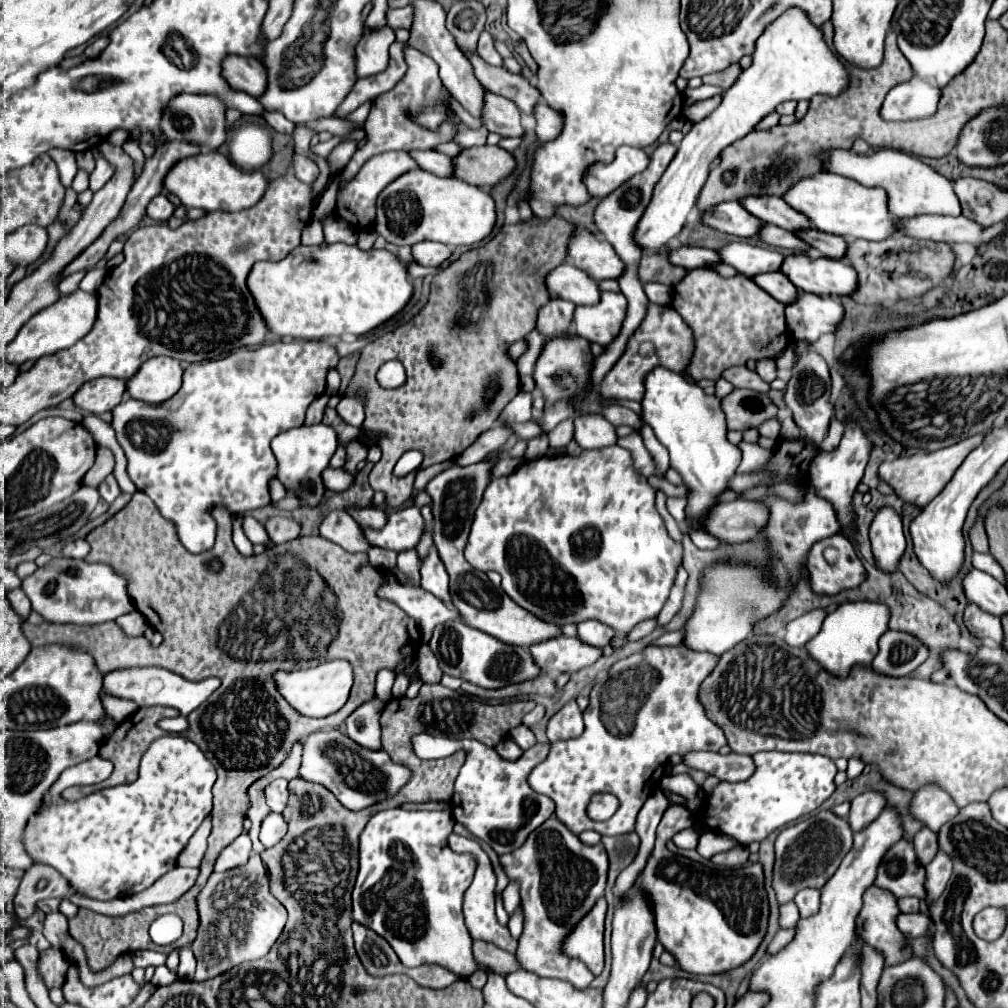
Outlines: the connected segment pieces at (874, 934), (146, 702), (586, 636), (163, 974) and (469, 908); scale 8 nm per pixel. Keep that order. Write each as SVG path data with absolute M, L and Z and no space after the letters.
M876 885L868 887L864 893L864 909L860 911L860 917L856 919L856 933L876 951L880 951L884 955L884 967L894 967L900 965L902 961L912 957L912 949L906 943L902 931L896 925L896 919L900 915L898 909L898 899L888 891L888 889L880 889Z
M126 667L126 669L116 669L104 675L104 693L112 693L116 697L132 699L140 707L150 707L150 705L164 705L164 707L174 707L182 715L188 715L196 707L200 707L220 685L220 679L210 677L198 683L186 681L184 677L162 669L162 667Z
M588 619L578 623L578 637L588 645L606 647L616 637L616 629L612 629L610 625L604 625L602 621Z
M156 967L154 971L154 977L152 977L152 985L160 987L160 985L172 985L178 981L178 975L174 971L170 971L168 967Z
M452 833L452 837L448 839L448 845L450 845L450 849L454 853L470 853L470 855L476 857L476 873L474 873L474 879L472 879L470 887L464 893L464 919L466 919L466 927L468 927L472 939L490 941L490 943L494 943L494 945L498 945L498 947L514 953L516 951L516 939L510 937L510 931L506 927L502 927L496 921L496 915L494 915L494 885L496 885L496 875L492 871L488 855L482 851L482 847L476 841L460 837L456 833Z

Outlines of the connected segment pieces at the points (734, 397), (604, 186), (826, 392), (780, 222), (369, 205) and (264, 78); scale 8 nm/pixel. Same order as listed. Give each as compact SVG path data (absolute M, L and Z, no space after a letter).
M734 389L724 397L724 413L728 417L728 429L752 429L760 427L768 419L778 417L778 407L766 393L750 389Z
M620 147L612 163L592 163L584 171L584 185L592 197L606 197L632 175L648 167L648 155L638 147Z
M796 341L796 365L792 369L792 377L786 387L784 401L794 413L796 425L804 431L806 439L820 445L828 433L832 419L832 403L830 403L830 373L826 361L818 353L806 353L806 343Z
M748 197L748 201L740 201L740 203L754 217L762 219L764 223L772 223L776 227L782 227L786 231L796 233L796 231L804 231L804 229L814 229L812 227L812 221L804 213L792 209L780 197L760 197L760 199L758 197L756 199L754 197Z
M384 153L380 157L372 157L370 161L366 161L362 165L362 171L344 187L344 193L340 193L338 205L336 205L336 213L346 219L350 225L354 227L368 227L374 221L376 215L376 197L380 195L380 191L390 185L394 179L398 179L400 175L416 169L416 161L410 157L410 153Z
M230 57L224 61L224 77L228 77L236 89L244 89L256 99L262 97L268 87L268 69L258 59Z

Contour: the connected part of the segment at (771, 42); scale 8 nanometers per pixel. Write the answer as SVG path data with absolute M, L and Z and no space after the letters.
M788 9L772 25L768 25L768 29L756 41L752 59L752 65L744 69L738 81L724 93L720 107L700 123L694 123L690 133L684 135L676 157L658 181L652 201L634 229L634 241L642 251L660 251L682 231L710 173L710 165L722 153L722 149L750 133L754 125L772 113L780 103L788 99L810 101L818 93L832 97L840 93L844 85L848 85L844 65L824 43L822 31L808 23L808 17L800 13L800 9Z

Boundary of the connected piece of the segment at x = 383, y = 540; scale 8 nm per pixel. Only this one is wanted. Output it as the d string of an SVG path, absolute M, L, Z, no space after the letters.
M406 507L388 513L388 525L376 533L372 529L364 529L364 535L372 541L374 547L384 547L392 551L410 551L416 549L424 535L424 519L418 507Z

